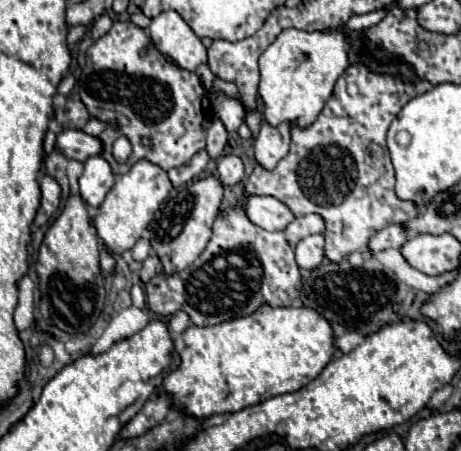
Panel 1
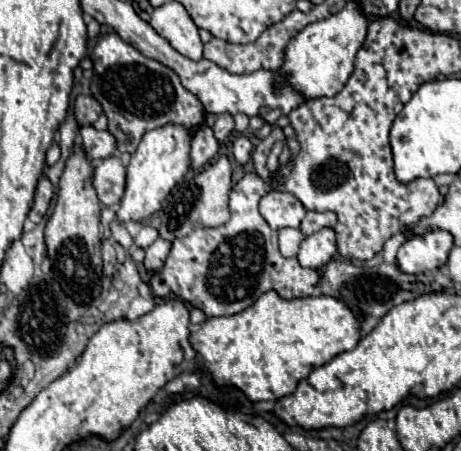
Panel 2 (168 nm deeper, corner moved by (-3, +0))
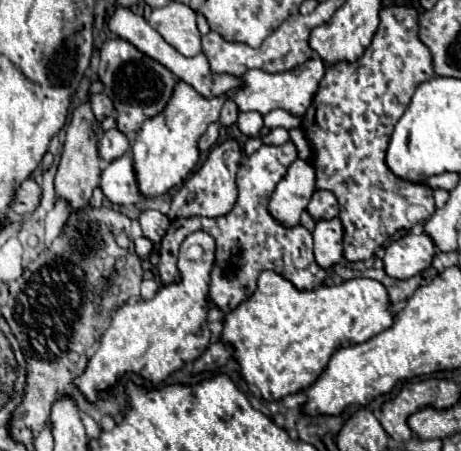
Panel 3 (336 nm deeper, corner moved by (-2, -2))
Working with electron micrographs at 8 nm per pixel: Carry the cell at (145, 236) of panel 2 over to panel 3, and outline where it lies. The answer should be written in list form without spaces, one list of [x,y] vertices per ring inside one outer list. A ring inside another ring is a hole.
[[[144,209],[140,213],[140,225],[144,237],[148,237],[152,243],[158,243],[170,225],[170,219],[156,209]]]

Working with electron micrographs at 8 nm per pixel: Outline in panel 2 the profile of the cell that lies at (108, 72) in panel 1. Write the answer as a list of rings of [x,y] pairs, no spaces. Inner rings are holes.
[[[117,33],[103,35],[97,41],[91,59],[93,59],[93,73],[95,73],[95,77],[91,79],[91,93],[101,103],[103,113],[109,119],[107,131],[117,139],[119,153],[129,153],[129,155],[135,153],[143,133],[147,133],[151,129],[159,129],[163,125],[183,125],[185,129],[195,129],[203,123],[205,109],[203,109],[201,101],[181,85],[179,75],[173,69],[165,67],[163,63],[145,57],[131,43],[125,43]]]

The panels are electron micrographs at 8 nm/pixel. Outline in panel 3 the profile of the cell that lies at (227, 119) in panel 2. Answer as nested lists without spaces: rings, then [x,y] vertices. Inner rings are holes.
[[[228,99],[226,103],[224,103],[224,107],[222,107],[222,113],[220,113],[220,125],[232,125],[236,119],[238,119],[238,105],[232,101],[232,99]]]

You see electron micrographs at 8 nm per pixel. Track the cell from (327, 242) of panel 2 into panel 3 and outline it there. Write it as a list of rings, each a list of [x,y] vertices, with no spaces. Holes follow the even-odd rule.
[[[338,217],[316,221],[312,235],[314,235],[316,263],[324,269],[336,265],[342,259],[342,237],[344,237],[342,221]]]

